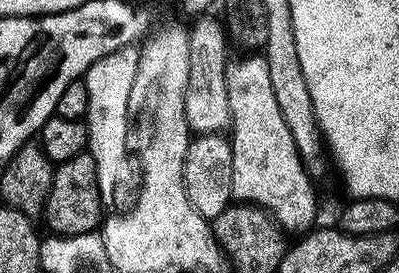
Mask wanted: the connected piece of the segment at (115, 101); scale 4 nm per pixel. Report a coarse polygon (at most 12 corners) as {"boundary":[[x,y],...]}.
{"boundary":[[120,49],[83,78],[88,156],[101,203],[139,188],[131,152],[131,87],[140,52]]}

